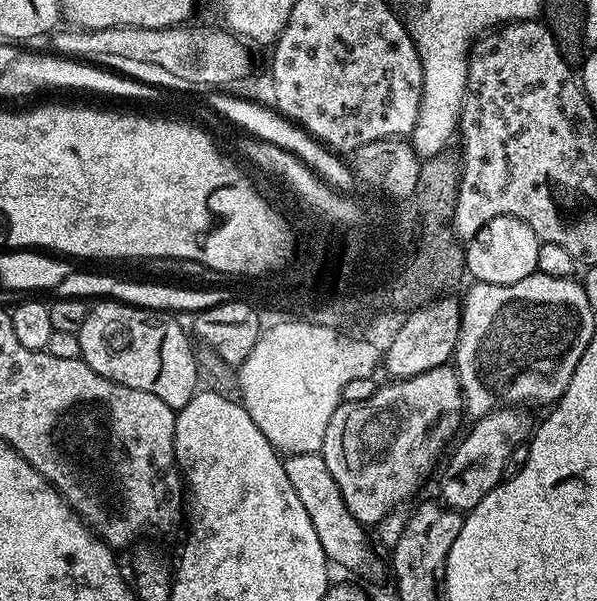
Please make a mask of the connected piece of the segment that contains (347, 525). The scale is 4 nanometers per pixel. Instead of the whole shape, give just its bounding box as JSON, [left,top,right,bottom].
[283,453,380,573]

